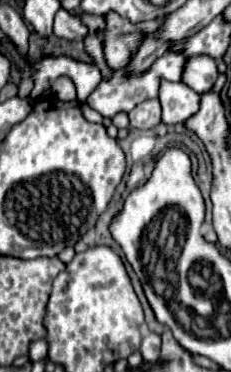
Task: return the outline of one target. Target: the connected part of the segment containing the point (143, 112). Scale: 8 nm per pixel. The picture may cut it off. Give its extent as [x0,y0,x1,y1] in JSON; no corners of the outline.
[129,98,161,128]

